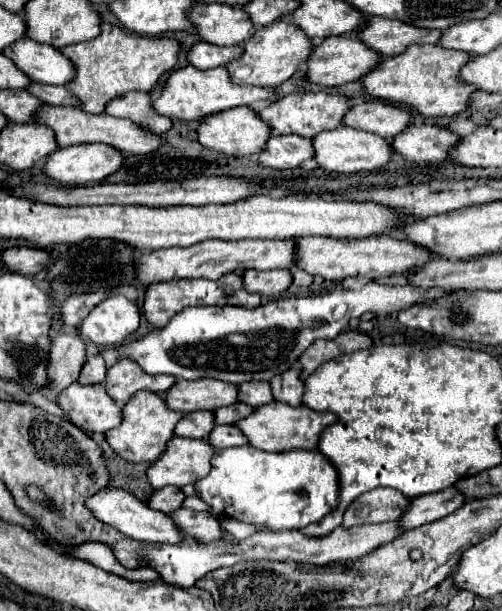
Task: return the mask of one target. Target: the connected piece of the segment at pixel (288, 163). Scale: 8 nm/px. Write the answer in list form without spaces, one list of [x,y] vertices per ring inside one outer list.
[[[273,134],[269,136],[263,152],[259,154],[259,164],[277,170],[297,168],[303,160],[313,158],[313,146],[309,150],[309,142],[309,138],[297,134]]]

